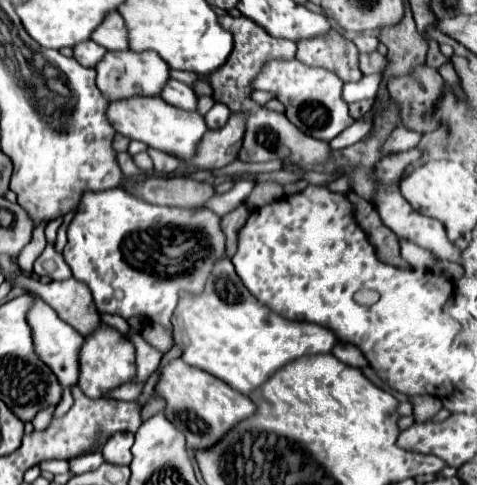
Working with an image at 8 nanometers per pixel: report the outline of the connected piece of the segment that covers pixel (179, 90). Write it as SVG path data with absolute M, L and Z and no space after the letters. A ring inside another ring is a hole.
M172 79L172 81L166 85L166 91L162 91L160 97L162 97L166 103L178 107L178 109L198 111L198 97L196 97L196 93L194 93L188 85L184 85L184 83L180 83L180 81L174 81L174 79Z

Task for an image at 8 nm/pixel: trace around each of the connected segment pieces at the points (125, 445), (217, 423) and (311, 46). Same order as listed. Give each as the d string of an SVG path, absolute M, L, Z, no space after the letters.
M118 433L118 435L114 435L114 439L110 439L110 443L106 443L102 447L102 455L106 461L110 461L114 465L130 465L132 443L134 443L134 435Z
M174 359L174 363L162 369L156 393L166 399L166 417L186 435L188 449L192 451L212 449L226 437L230 429L256 413L256 405L250 397L230 389L224 381L184 363L182 359Z
M330 29L326 35L320 37L298 39L296 45L296 59L306 65L326 67L334 71L342 81L358 81L362 77L356 59L358 49L336 29Z

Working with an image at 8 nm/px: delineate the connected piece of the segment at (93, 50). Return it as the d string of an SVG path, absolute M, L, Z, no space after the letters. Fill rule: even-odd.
M94 41L78 43L78 47L74 47L74 59L84 67L96 67L104 55L106 55L106 49L102 49Z

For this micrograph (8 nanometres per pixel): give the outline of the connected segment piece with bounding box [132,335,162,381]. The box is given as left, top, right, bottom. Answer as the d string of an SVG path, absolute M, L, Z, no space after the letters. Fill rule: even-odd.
M134 335L132 343L136 345L136 353L138 353L136 355L138 381L144 381L144 379L148 379L156 371L160 359L162 359L162 353L158 349L154 349L152 345L148 345L140 335Z

